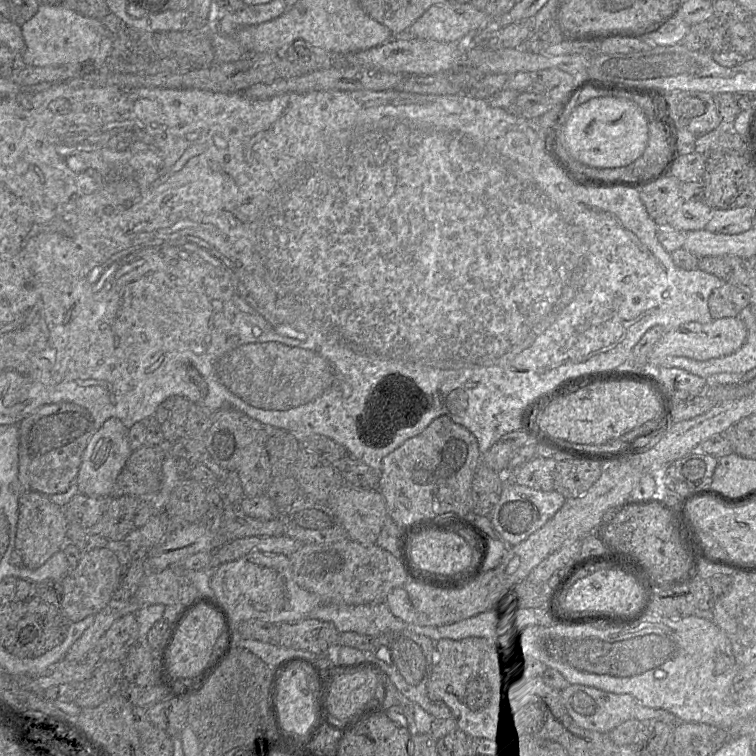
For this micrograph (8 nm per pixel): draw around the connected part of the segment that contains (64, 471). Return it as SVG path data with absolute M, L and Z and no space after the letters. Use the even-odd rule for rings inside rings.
M71 402L43 405L19 424L18 476L23 491L35 491L49 497L65 492L76 480L83 452L95 432L95 424L88 409Z

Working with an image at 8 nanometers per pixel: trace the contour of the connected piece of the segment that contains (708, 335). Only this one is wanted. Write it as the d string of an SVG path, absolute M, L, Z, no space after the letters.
M738 317L713 319L709 323L688 322L675 329L665 330L649 353L648 367L660 367L667 356L682 356L698 361L725 357L739 350L746 339L747 328Z

